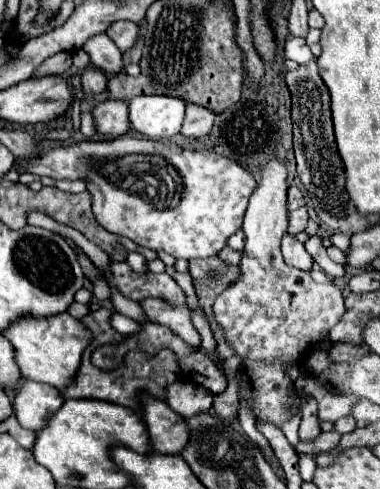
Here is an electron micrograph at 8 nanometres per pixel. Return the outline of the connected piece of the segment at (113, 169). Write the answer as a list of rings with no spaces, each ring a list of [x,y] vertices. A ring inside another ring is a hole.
[[[118,137],[112,141],[80,141],[70,147],[52,149],[38,159],[26,159],[20,163],[20,167],[24,167],[28,173],[46,175],[52,179],[86,181],[86,189],[92,195],[94,217],[104,229],[130,237],[134,243],[146,249],[164,249],[176,259],[218,255],[226,247],[228,237],[242,227],[248,199],[258,185],[248,171],[214,151],[190,151],[170,141],[134,137]]]

